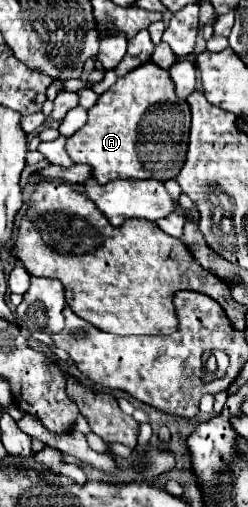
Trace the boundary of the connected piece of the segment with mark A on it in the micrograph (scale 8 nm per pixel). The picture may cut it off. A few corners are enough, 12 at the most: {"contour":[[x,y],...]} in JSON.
{"contour":[[151,62],[67,138],[99,184],[177,178],[191,112]]}

